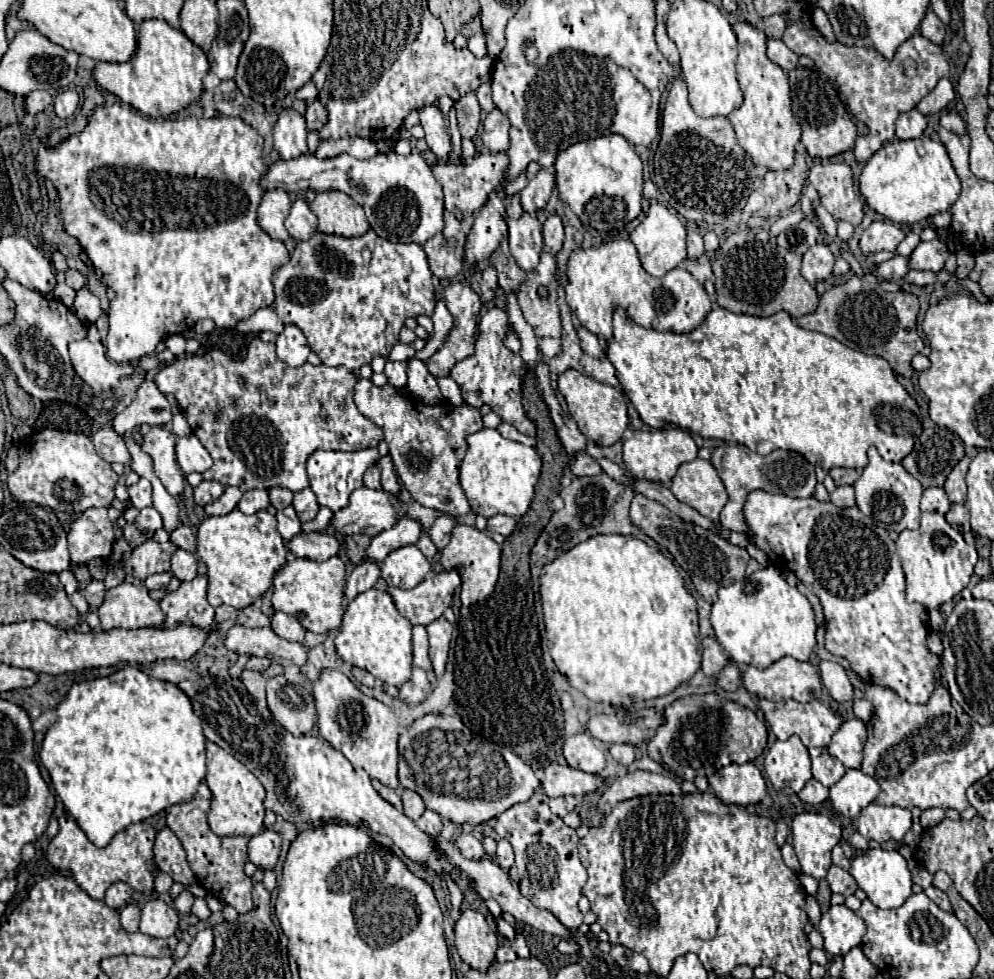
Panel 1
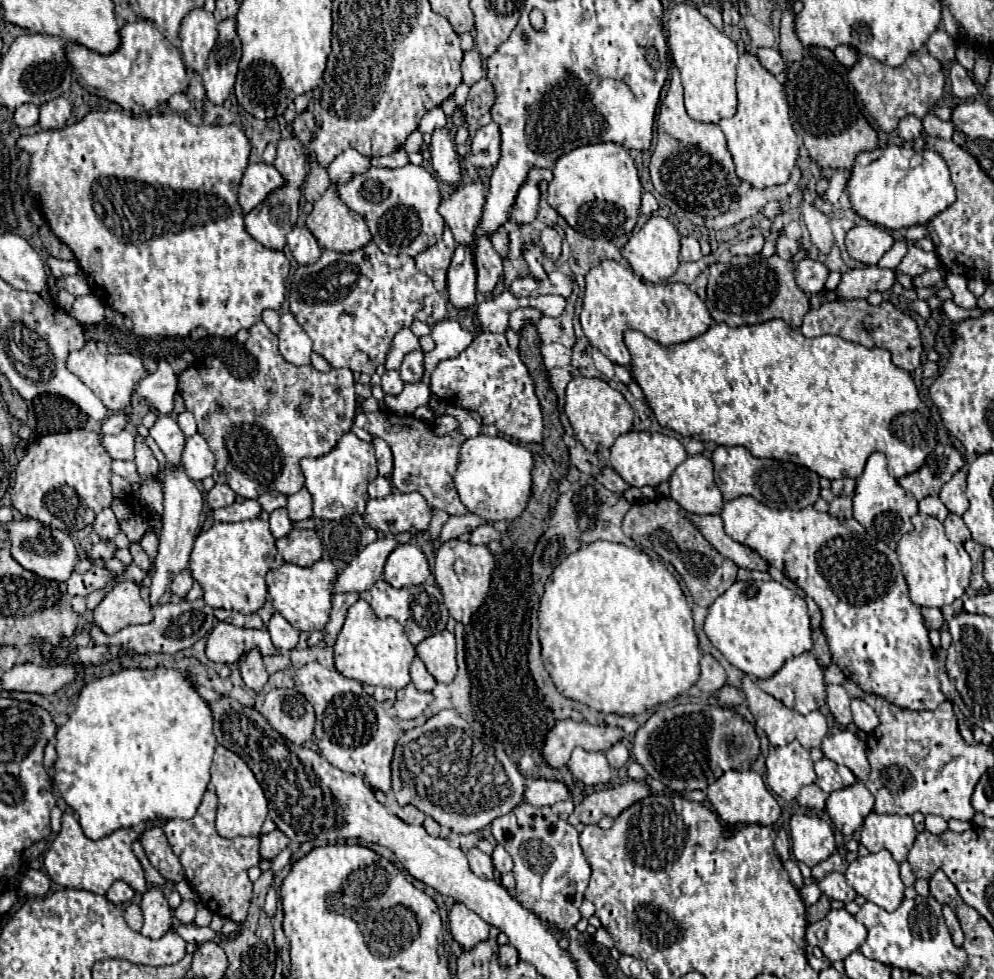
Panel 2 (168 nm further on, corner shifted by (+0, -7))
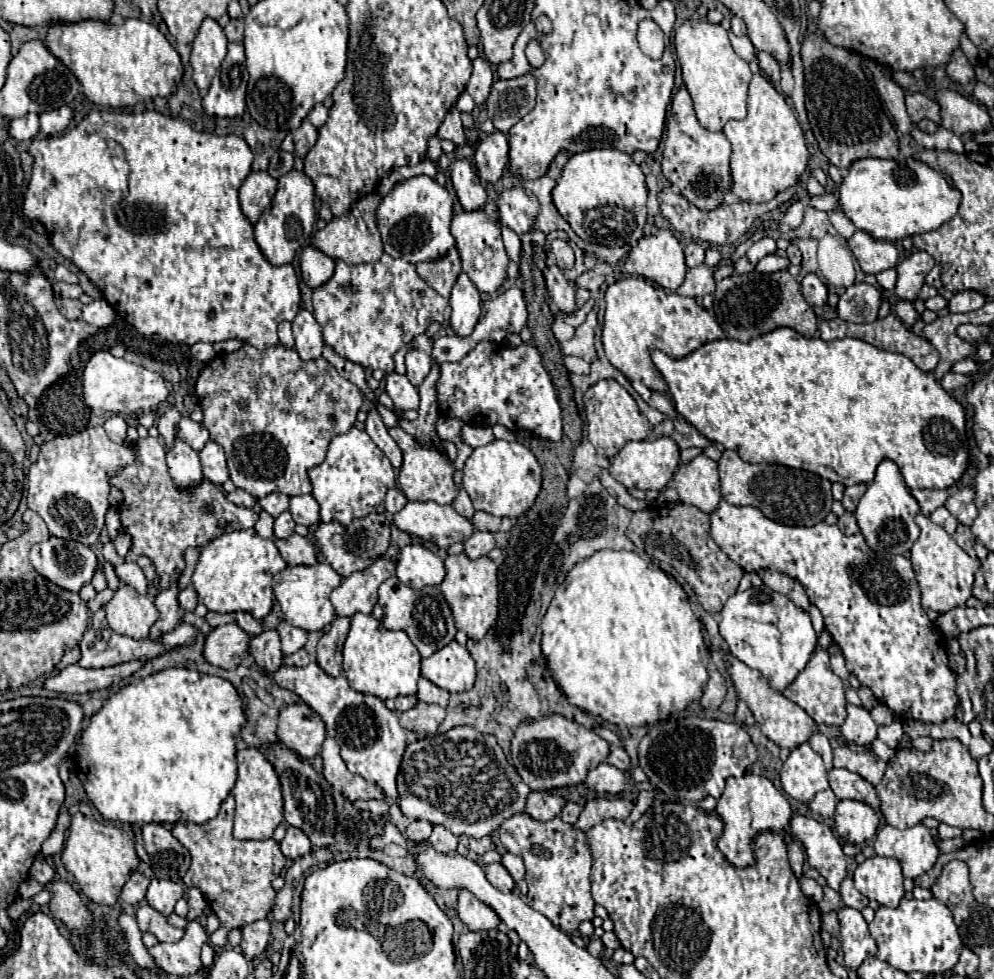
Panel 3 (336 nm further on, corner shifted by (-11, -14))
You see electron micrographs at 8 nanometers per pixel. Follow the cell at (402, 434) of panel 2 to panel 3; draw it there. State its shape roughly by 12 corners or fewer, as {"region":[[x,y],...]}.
{"region":[[401,427],[397,477],[409,501],[453,503],[453,463]]}

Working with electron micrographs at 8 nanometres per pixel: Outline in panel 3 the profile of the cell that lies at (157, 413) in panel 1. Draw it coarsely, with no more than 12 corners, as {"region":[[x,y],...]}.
{"region":[[115,415],[103,423],[113,443],[125,443],[127,423]]}

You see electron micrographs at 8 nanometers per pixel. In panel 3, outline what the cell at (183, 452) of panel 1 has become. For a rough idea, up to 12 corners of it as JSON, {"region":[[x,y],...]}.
{"region":[[215,441],[201,451],[203,475],[223,485],[229,479],[225,451]]}

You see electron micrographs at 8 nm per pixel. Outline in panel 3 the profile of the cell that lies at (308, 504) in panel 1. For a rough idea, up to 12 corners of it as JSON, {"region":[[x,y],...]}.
{"region":[[313,495],[289,501],[295,523],[317,525],[319,503]]}

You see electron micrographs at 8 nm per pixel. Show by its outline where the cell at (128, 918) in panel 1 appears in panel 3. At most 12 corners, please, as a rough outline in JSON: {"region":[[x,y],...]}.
{"region":[[149,905],[137,909],[141,931],[159,941],[179,941],[183,929]]}

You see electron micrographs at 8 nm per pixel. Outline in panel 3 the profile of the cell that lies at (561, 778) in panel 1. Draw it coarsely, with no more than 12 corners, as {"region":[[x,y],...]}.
{"region":[[531,791],[525,813],[549,821],[565,805],[563,797]]}

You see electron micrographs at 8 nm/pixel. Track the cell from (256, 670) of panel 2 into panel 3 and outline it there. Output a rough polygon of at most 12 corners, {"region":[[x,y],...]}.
{"region":[[265,629],[249,643],[249,653],[265,671],[283,663],[279,633]]}

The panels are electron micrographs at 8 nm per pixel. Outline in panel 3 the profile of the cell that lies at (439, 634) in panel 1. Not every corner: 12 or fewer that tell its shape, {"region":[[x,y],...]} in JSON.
{"region":[[457,641],[427,659],[421,675],[449,693],[475,683],[475,661]]}

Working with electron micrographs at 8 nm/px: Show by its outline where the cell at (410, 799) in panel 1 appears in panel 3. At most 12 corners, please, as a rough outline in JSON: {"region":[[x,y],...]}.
{"region":[[411,821],[405,835],[423,843],[431,835],[429,821]]}

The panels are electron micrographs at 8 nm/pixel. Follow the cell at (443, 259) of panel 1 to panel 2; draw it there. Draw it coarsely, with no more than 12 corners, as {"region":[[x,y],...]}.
{"region":[[452,230],[420,252],[416,266],[446,296],[446,274],[456,250]]}

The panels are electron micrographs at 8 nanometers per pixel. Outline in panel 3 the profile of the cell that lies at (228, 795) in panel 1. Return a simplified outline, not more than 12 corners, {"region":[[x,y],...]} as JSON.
{"region":[[237,751],[235,839],[269,839],[283,823],[275,767]]}

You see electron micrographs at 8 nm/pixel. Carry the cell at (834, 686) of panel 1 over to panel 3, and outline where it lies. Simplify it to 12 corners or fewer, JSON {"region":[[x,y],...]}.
{"region":[[847,705],[841,735],[859,745],[877,739],[867,709]]}

